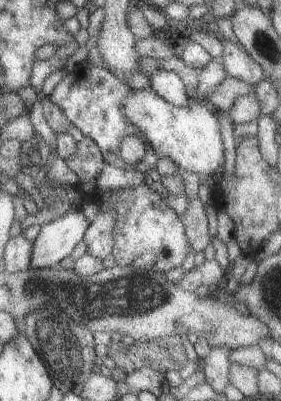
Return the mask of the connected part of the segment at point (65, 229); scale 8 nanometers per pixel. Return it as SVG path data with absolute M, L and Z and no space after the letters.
M81 211L67 212L60 217L49 221L40 226L40 231L32 240L32 249L30 252L29 269L49 268L58 265L58 262L69 255L73 247L79 240L82 240L83 233L88 227Z

